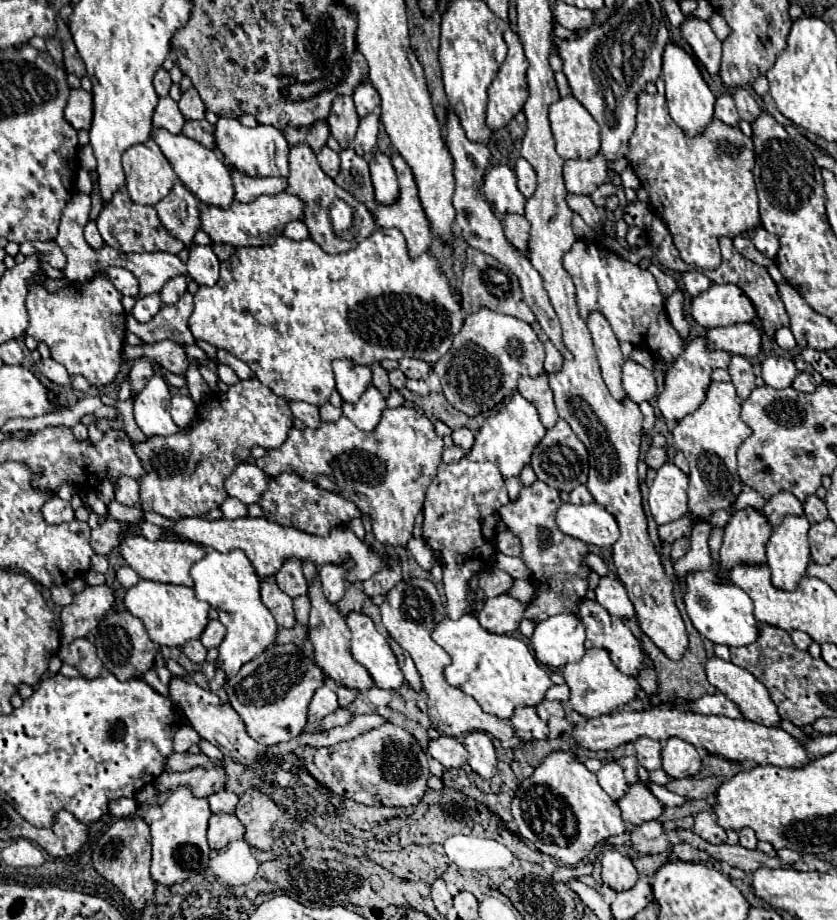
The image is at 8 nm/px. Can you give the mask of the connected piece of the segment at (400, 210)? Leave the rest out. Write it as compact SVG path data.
M398 153L392 155L392 165L396 169L396 175L398 175L398 183L400 183L400 197L394 205L390 207L384 207L384 205L376 205L376 211L374 211L374 217L376 217L376 223L380 227L396 227L404 233L406 237L406 243L408 243L408 251L410 251L410 257L418 257L422 255L424 251L428 251L430 243L432 243L432 227L430 227L430 221L422 209L422 203L420 203L420 197L418 197L418 187L416 187L416 181L414 181L414 175L412 175L412 169L408 167L408 163L404 161L404 157L400 157Z

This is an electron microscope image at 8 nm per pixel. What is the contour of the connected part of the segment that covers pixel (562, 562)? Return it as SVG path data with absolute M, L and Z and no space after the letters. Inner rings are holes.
M534 481L528 487L522 487L518 501L502 507L500 519L506 523L506 529L520 539L522 555L520 559L528 567L530 583L536 587L534 599L526 605L524 617L540 623L558 613L578 615L578 605L584 601L588 591L588 573L590 569L584 565L584 557L588 553L588 545L580 539L568 537L556 529L554 515L562 505L560 493L542 481Z

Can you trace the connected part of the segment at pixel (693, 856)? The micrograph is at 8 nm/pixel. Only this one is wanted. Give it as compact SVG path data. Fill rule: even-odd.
M680 843L680 845L674 845L670 849L668 861L692 861L692 863L698 863L698 861L706 861L706 853L690 847L688 843Z

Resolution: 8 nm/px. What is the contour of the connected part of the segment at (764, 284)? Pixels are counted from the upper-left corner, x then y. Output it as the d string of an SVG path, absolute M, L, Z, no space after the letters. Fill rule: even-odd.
M720 237L720 249L722 249L722 263L718 269L712 269L712 271L702 271L712 283L716 285L724 285L724 283L734 283L738 285L744 295L752 301L760 321L762 321L762 331L768 335L768 337L774 337L776 329L780 327L788 327L788 313L784 309L784 303L780 301L778 293L776 293L776 283L772 281L772 277L768 275L768 271L748 259L744 259L732 245L732 239L730 237Z

